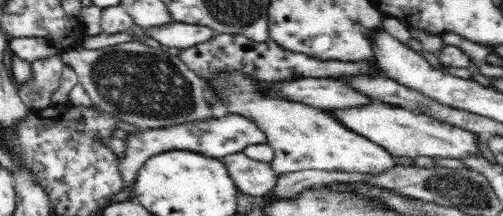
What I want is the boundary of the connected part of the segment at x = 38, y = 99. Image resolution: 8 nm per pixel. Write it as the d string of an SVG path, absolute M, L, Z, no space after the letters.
M60 54L37 59L31 64L35 80L19 84L17 90L19 97L30 110L41 112L51 106L51 95L59 88L63 65Z

